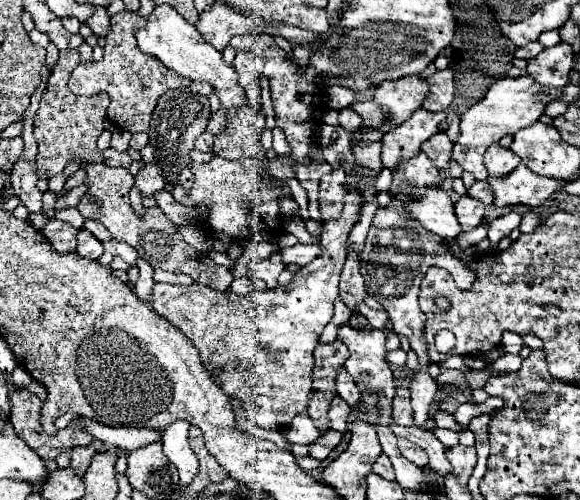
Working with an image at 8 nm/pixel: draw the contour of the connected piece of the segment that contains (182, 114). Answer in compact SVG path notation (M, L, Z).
M167 90L151 118L149 128L149 144L155 148L155 164L163 170L163 178L167 178L167 186L181 186L183 190L191 190L193 186L193 172L191 172L191 150L195 144L195 138L205 132L205 126L209 122L209 100L201 94L185 90Z

